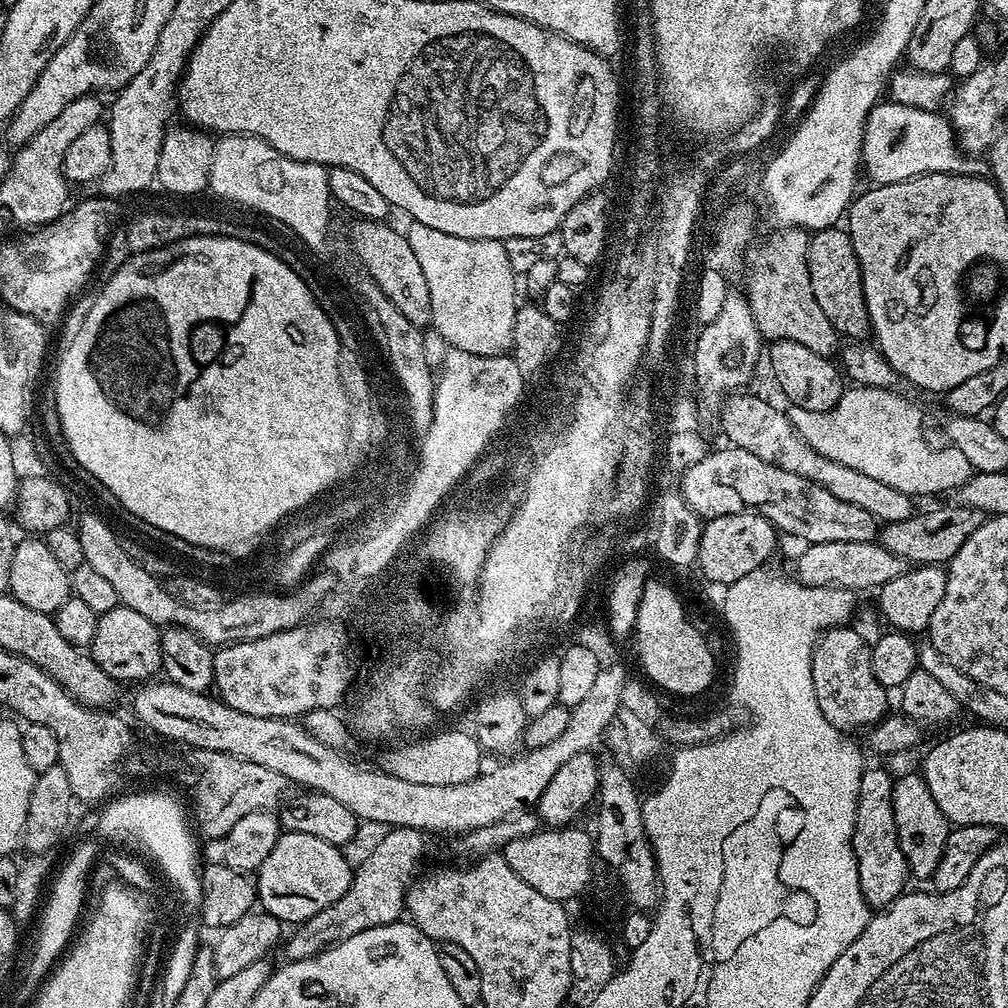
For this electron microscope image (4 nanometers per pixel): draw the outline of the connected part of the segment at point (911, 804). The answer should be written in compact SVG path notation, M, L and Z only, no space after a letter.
M919 771L908 772L905 776L897 775L892 786L894 798L894 822L898 830L898 846L902 846L902 854L908 863L909 873L920 880L927 881L938 870L938 862L942 858L942 852L946 850L946 838L950 831L947 818L938 810L938 802L930 794L930 786L926 786L923 775Z

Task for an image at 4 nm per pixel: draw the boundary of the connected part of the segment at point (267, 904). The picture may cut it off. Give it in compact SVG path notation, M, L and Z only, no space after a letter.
M281 831L270 854L266 854L266 862L262 862L254 876L259 907L285 925L295 926L338 902L338 898L346 894L354 871L340 852L343 851L337 845L322 842L322 838L314 838L314 834Z

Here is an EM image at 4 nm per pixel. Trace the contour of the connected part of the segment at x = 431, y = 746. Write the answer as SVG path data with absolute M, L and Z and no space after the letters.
M471 731L436 732L433 736L424 736L421 740L408 740L397 748L392 748L384 756L382 770L394 774L394 778L403 778L405 782L418 782L422 786L450 786L470 782L480 775L482 749Z

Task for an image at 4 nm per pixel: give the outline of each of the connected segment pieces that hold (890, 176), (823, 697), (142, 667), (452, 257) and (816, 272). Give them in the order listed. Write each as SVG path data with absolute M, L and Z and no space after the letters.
M881 102L870 110L864 127L860 163L863 175L868 175L873 185L893 184L915 176L929 176L930 174L983 177L989 171L987 159L977 158L975 155L960 151L952 125L939 111L931 112L895 102Z
M841 626L827 629L820 634L820 639L816 641L816 649L812 652L812 677L814 678L814 698L818 698L818 710L822 710L822 718L830 722L839 732L853 734L861 728L867 730L885 716L889 715L888 696L889 689L874 678L874 666L870 666L872 650L869 641L864 641L864 636L860 632L855 632L852 626Z
M123 606L101 612L98 615L98 626L94 630L94 638L90 645L90 655L92 660L117 682L124 680L136 680L135 682L148 682L153 679L155 672L161 671L160 666L160 633L161 629L150 618L142 618L135 610L130 610Z
M412 222L406 228L406 235L410 242L410 250L418 258L418 263L422 265L422 274L426 274L426 286L430 286L430 304L432 306L431 327L436 328L436 332L445 340L445 345L466 350L470 354L482 354L483 356L502 356L512 347L512 335L514 334L514 318L518 307L516 300L516 284L518 288L518 272L512 269L512 260L508 257L509 245L502 240L471 240L470 238L454 238L454 234L442 234L442 230L430 230L430 226Z
M843 227L827 228L821 232L811 233L808 237L808 269L810 270L810 290L814 290L814 299L818 306L822 306L826 318L830 318L837 333L849 341L864 340L869 335L868 311L866 310L866 298L862 290L862 276L858 266L858 258L854 254L852 240Z

